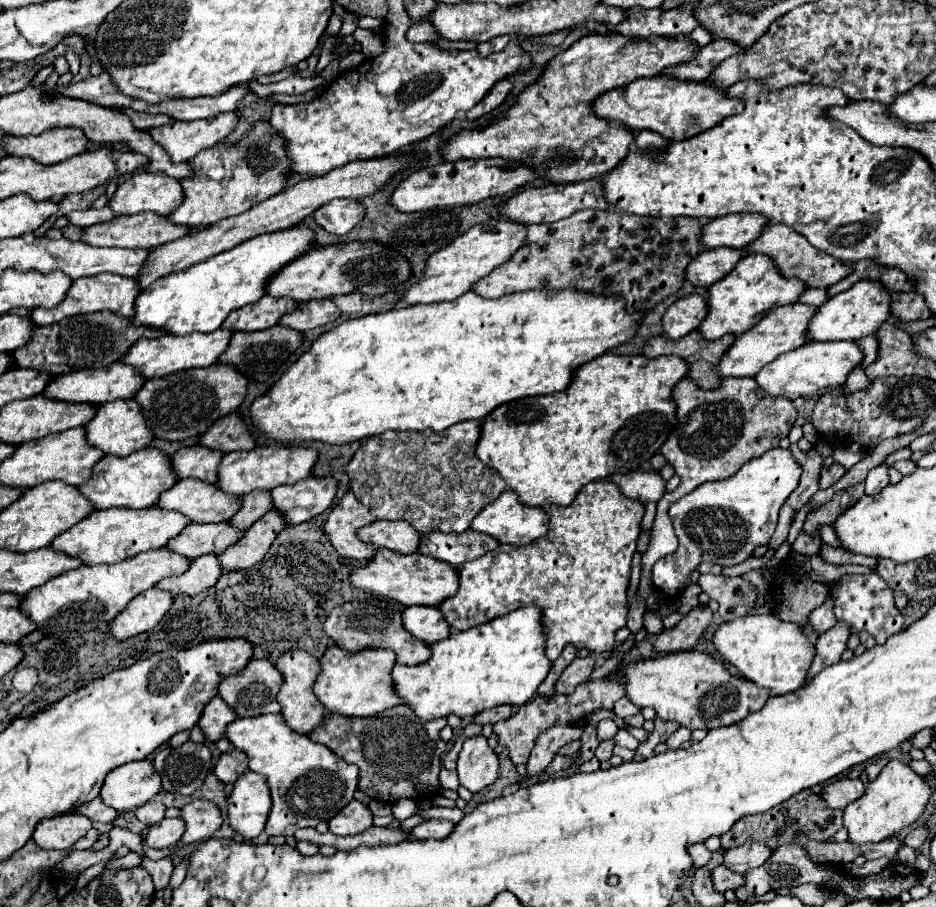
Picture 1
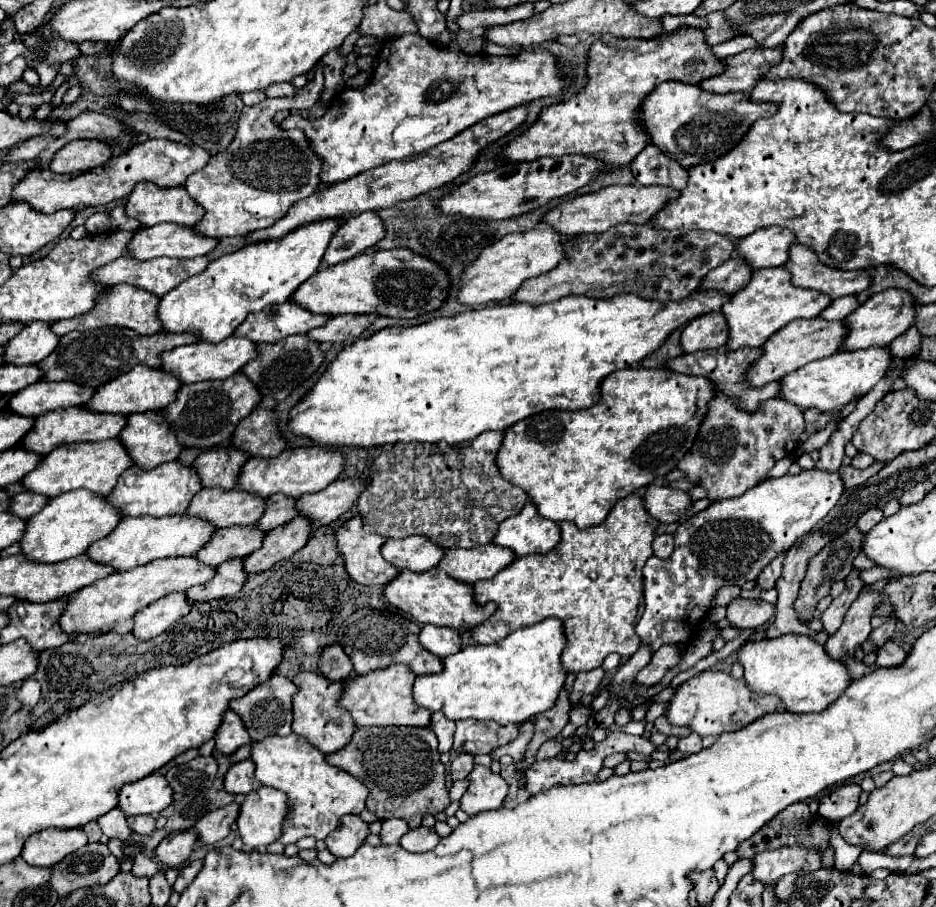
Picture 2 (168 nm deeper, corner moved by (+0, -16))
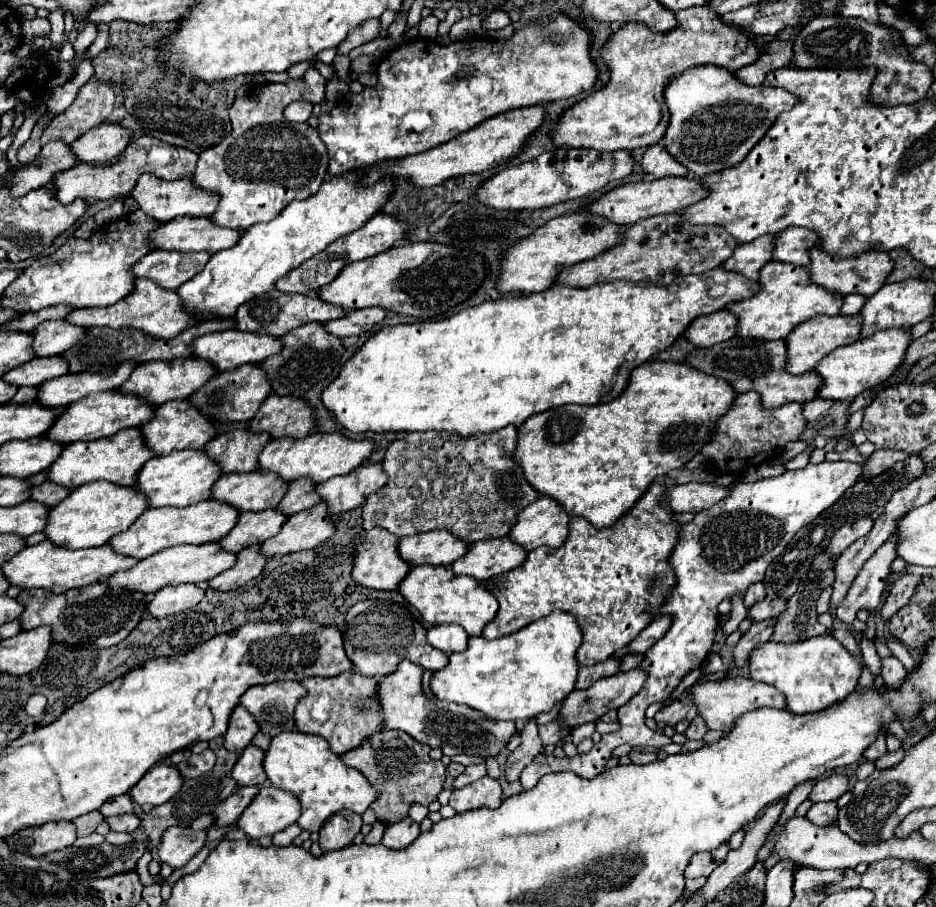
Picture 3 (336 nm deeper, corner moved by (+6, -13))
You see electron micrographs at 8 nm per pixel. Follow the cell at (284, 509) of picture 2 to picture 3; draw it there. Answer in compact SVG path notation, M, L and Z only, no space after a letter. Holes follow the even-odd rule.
M293 481L293 483L289 483L285 497L277 505L277 511L281 511L285 517L289 517L289 515L295 515L303 509L309 509L317 503L319 501L317 501L313 481Z

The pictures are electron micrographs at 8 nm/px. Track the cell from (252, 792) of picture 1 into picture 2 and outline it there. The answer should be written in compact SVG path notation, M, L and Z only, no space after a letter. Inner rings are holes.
M269 786L249 792L237 818L237 830L243 844L259 848L279 840L285 816L287 798L283 792Z

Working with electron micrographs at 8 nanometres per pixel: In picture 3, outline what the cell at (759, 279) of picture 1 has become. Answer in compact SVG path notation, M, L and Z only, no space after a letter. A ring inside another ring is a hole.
M769 261L759 271L759 291L749 299L729 305L727 309L733 315L737 315L737 335L739 337L771 341L771 339L787 337L787 333L791 333L791 329L795 325L799 325L801 321L807 321L815 315L837 315L841 303L843 303L843 297L829 293L823 287L809 281L805 267Z

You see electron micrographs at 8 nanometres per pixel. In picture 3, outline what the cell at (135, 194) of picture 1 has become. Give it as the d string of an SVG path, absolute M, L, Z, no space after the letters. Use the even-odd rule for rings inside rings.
M145 173L145 175L139 177L137 185L131 191L131 197L137 201L139 209L143 209L151 219L155 219L159 223L171 221L171 219L181 217L181 215L187 215L187 217L211 217L215 207L217 207L217 201L219 201L219 197L215 193L193 187L191 179L161 181L157 177L153 177L151 173Z

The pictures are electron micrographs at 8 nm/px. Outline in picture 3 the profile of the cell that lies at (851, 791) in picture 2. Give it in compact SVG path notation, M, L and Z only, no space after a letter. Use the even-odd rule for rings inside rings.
M833 773L833 775L821 777L821 779L815 783L815 787L813 787L809 799L811 799L813 803L821 803L821 801L837 801L847 789L849 789L847 777L845 777L845 775Z

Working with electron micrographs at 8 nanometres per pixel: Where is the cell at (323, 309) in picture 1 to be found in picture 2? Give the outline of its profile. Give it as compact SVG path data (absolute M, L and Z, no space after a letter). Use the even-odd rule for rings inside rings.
M333 316L325 326L307 332L317 342L355 342L371 326L369 316Z

